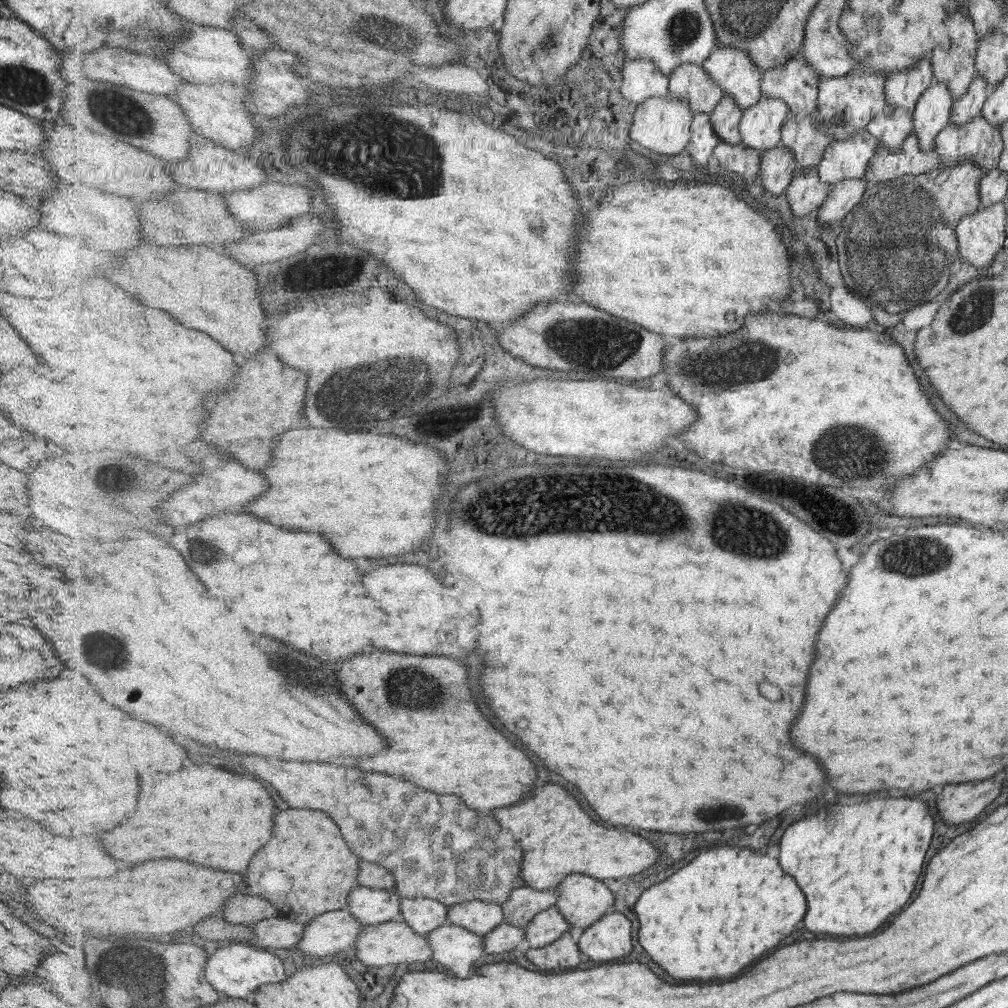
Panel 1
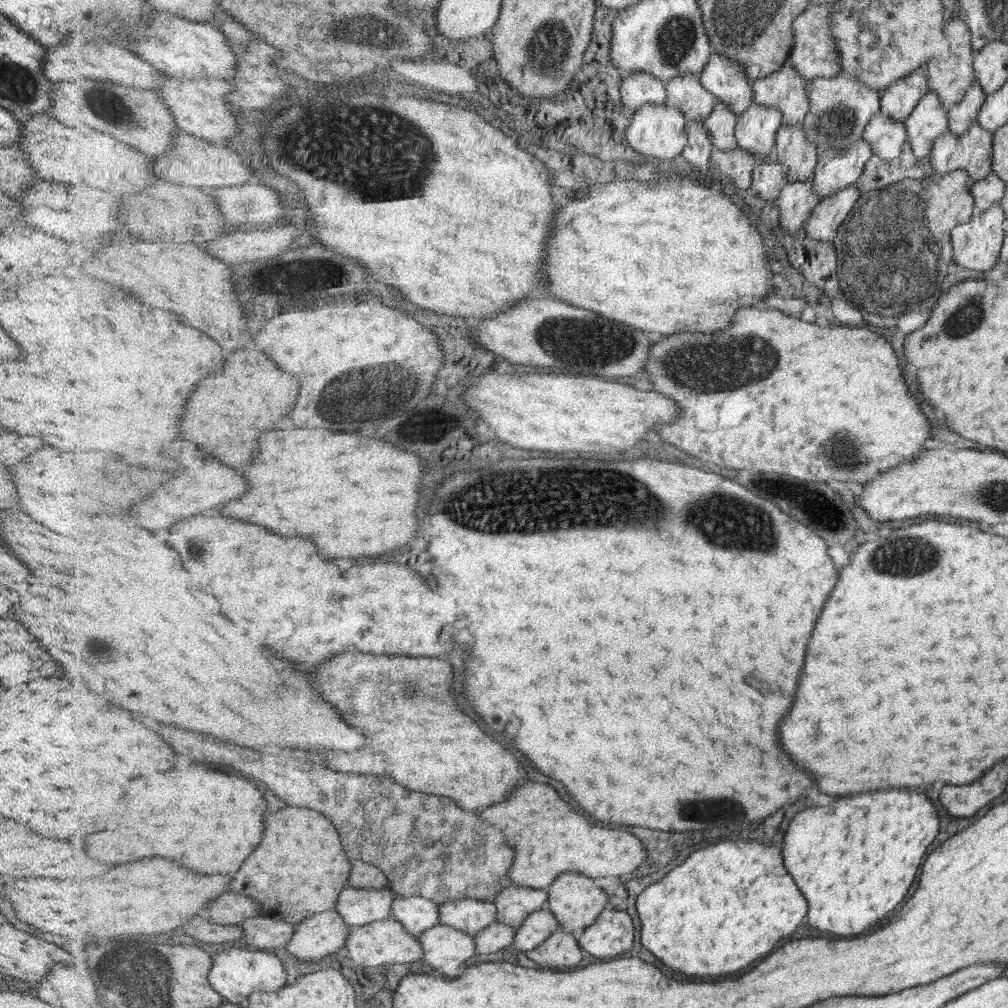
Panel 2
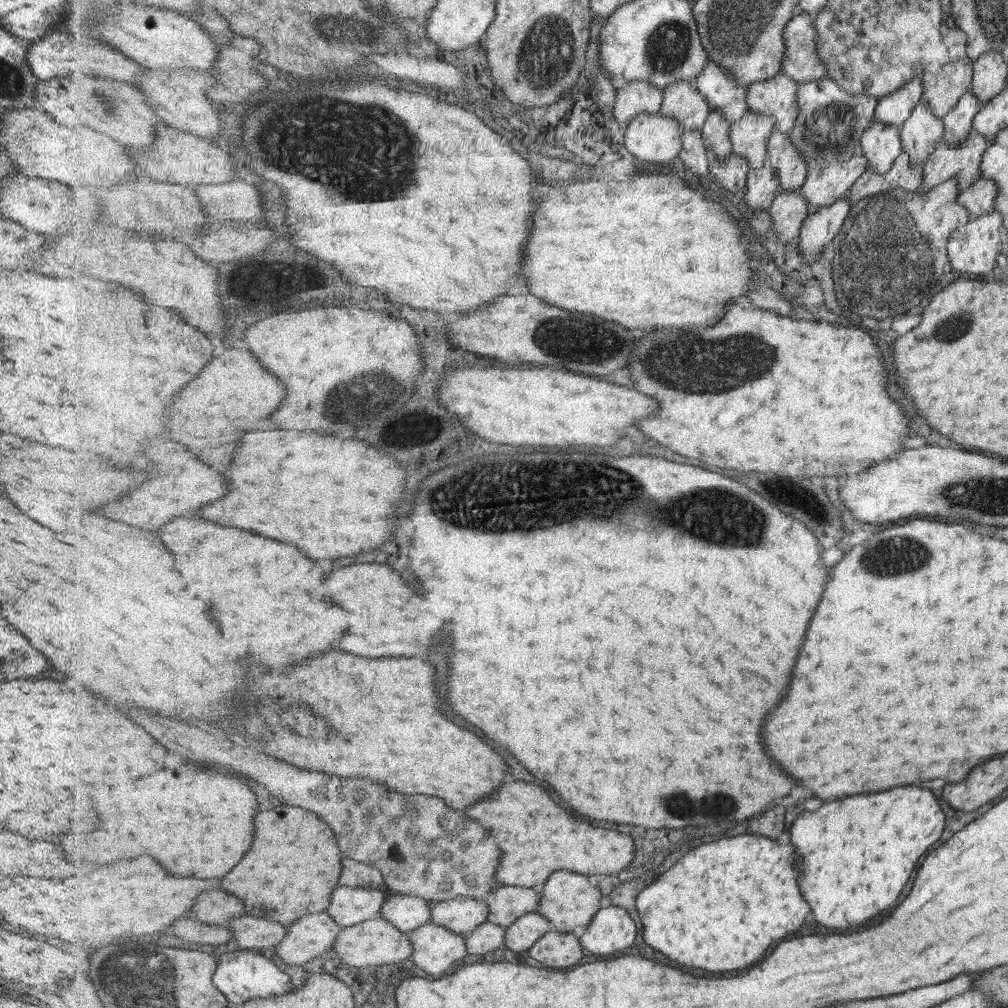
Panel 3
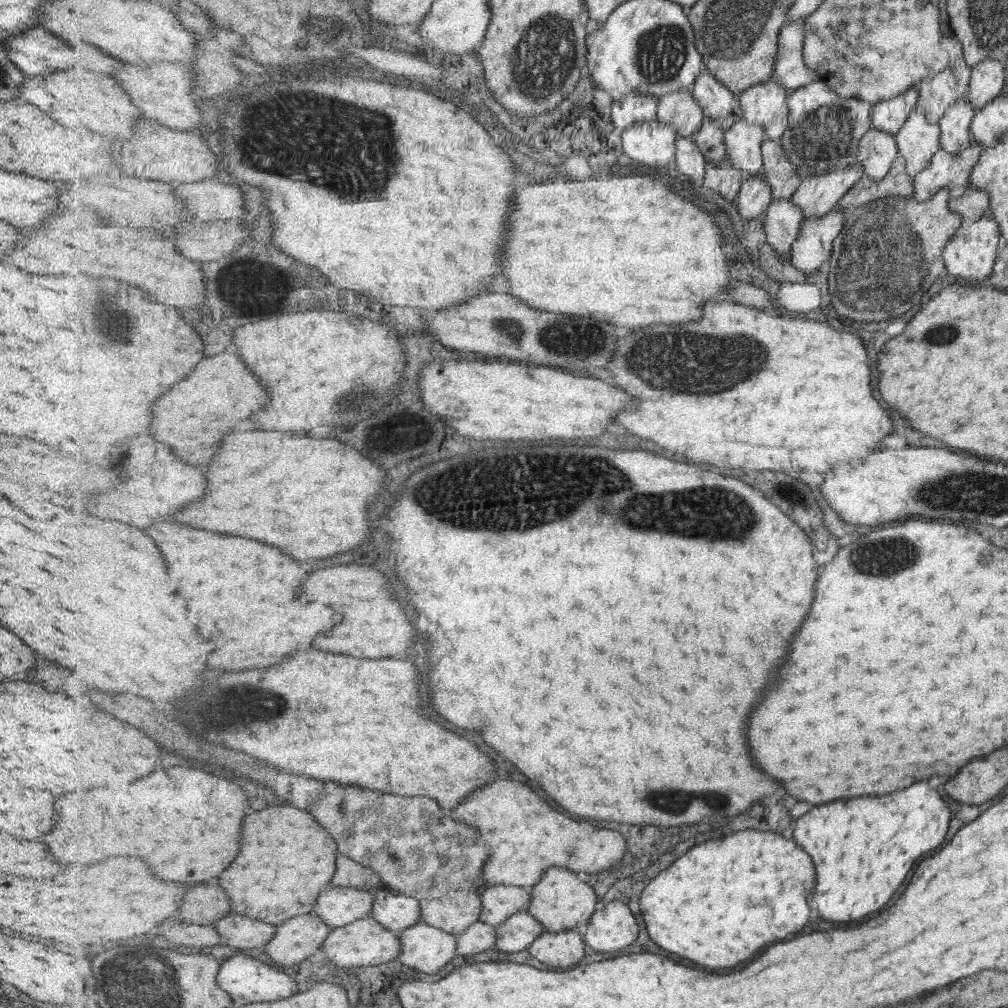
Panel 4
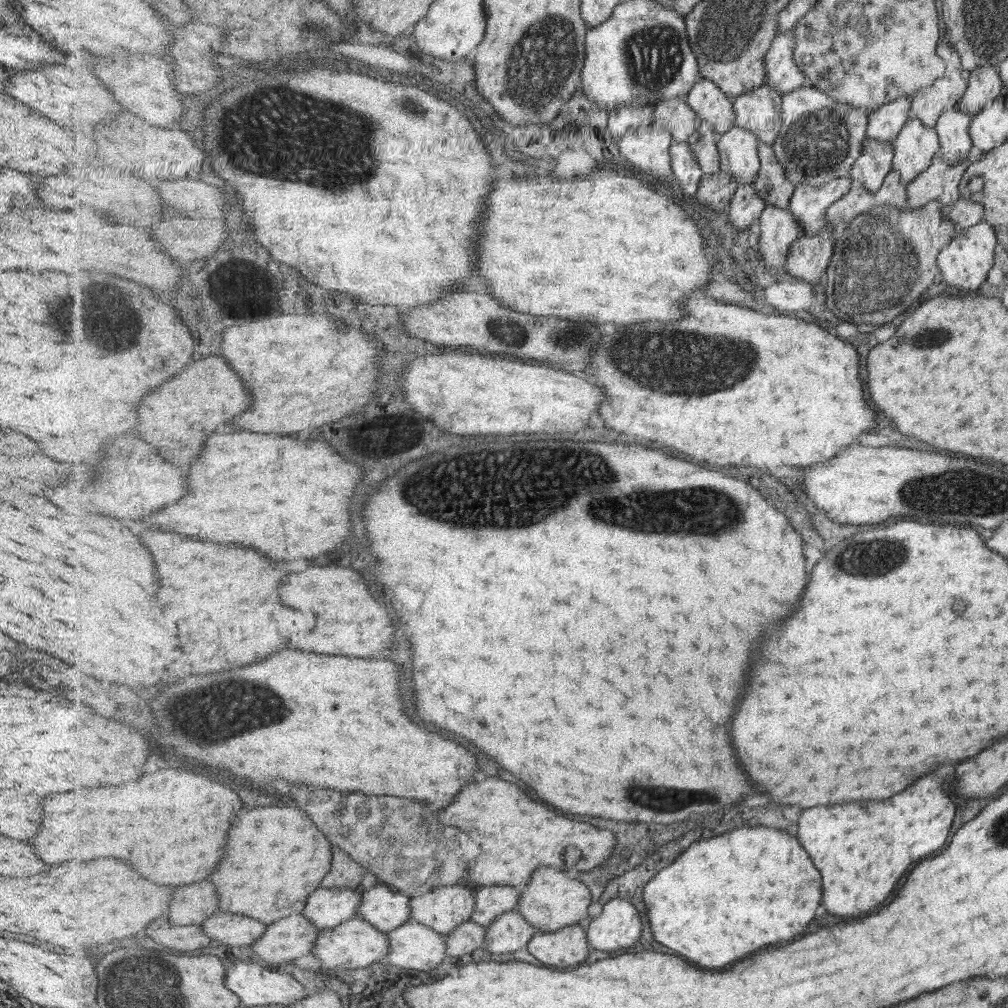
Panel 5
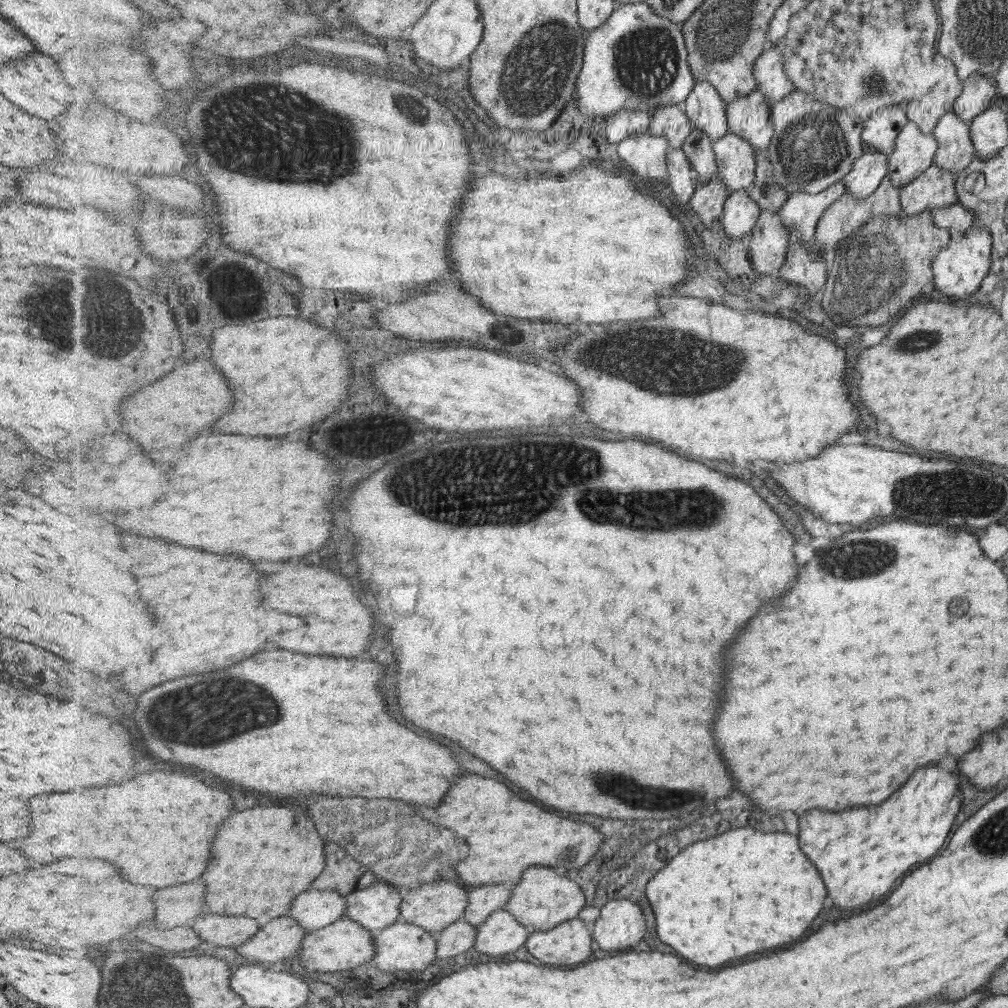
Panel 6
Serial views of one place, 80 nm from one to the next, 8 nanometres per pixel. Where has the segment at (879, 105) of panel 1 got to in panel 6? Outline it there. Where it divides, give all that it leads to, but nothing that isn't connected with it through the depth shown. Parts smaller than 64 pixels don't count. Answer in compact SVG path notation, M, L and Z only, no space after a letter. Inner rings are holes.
M794 91L789 97L783 98L772 106L772 121L776 128L773 141L768 148L769 156L776 168L777 182L787 189L789 194L796 192L810 192L819 194L847 177L868 148L861 138L864 133L865 121L868 117L858 112L846 113L845 110L834 109L833 106L821 104L811 93Z

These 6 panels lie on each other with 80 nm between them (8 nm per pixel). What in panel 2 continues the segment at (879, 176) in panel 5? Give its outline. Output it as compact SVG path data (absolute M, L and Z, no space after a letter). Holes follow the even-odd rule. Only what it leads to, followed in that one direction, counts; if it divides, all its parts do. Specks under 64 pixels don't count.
M885 114L873 117L864 130L864 140L869 142L877 155L886 160L893 160L903 152L905 142L908 142L908 130L905 121L889 118Z

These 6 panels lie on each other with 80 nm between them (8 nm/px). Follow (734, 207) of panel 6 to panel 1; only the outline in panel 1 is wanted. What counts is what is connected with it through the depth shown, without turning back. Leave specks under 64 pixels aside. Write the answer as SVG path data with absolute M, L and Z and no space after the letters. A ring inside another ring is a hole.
M783 145L764 151L761 166L761 188L775 196L788 190L799 167L794 152Z

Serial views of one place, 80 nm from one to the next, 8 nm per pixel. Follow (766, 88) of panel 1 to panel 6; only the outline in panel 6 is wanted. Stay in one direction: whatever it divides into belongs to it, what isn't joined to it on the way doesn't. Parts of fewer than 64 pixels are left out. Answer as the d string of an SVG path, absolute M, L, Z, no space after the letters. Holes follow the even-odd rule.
M756 90L748 94L748 96L739 98L739 100L728 106L729 133L745 138L745 142L753 144L753 148L756 150L768 150L773 141L773 134L776 133L776 128L772 121L773 104L775 103L771 102L765 96L765 93L761 93L761 90Z

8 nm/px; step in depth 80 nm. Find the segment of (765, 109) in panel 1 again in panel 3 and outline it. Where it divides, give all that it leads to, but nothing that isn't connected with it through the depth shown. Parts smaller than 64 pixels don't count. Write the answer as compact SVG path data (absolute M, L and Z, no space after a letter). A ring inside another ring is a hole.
M747 112L745 116L731 124L730 136L735 153L746 158L753 169L767 165L769 140L774 134L776 122L771 115Z

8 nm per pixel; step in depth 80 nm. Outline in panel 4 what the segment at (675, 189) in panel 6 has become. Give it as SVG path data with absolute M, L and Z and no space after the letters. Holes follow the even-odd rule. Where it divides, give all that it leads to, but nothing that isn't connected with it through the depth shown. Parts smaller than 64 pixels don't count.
M694 136L677 140L677 168L681 174L690 177L693 188L702 188L706 156L693 138Z

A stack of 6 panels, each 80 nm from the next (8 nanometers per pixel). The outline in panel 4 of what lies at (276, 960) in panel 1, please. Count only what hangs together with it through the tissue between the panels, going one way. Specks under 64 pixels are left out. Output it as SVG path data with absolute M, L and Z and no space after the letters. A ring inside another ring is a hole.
M238 951L222 963L217 980L220 987L228 991L235 1004L240 1007L258 1002L280 1001L300 993L297 982L285 972L280 972L275 966L265 964L261 960L252 958L251 955L243 955Z

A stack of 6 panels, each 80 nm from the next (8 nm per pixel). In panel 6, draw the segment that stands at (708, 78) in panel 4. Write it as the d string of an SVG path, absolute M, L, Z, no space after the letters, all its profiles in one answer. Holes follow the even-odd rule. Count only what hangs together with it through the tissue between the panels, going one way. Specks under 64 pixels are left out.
M709 82L696 84L696 88L683 104L693 126L703 130L713 142L721 140L729 133L728 106L717 88Z

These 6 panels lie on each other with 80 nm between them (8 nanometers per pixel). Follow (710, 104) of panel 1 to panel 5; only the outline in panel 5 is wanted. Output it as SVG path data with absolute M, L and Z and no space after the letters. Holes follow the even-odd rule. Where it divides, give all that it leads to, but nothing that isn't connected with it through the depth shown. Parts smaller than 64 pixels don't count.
M669 98L655 106L655 125L669 129L675 143L688 142L700 123L686 98Z

